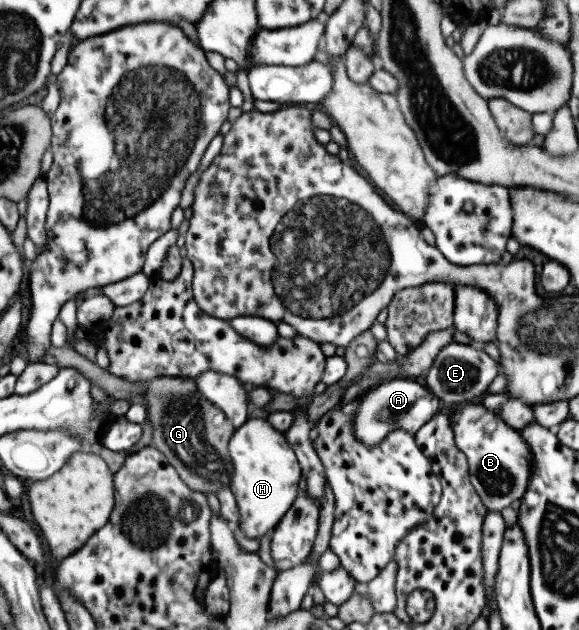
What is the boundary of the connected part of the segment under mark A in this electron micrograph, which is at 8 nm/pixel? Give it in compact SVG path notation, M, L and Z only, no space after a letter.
M406 376L395 377L370 387L360 395L358 408L352 417L353 430L357 442L372 447L379 445L393 430L407 430L411 434L419 432L425 423L431 421L439 411L441 400L431 393L419 379Z

